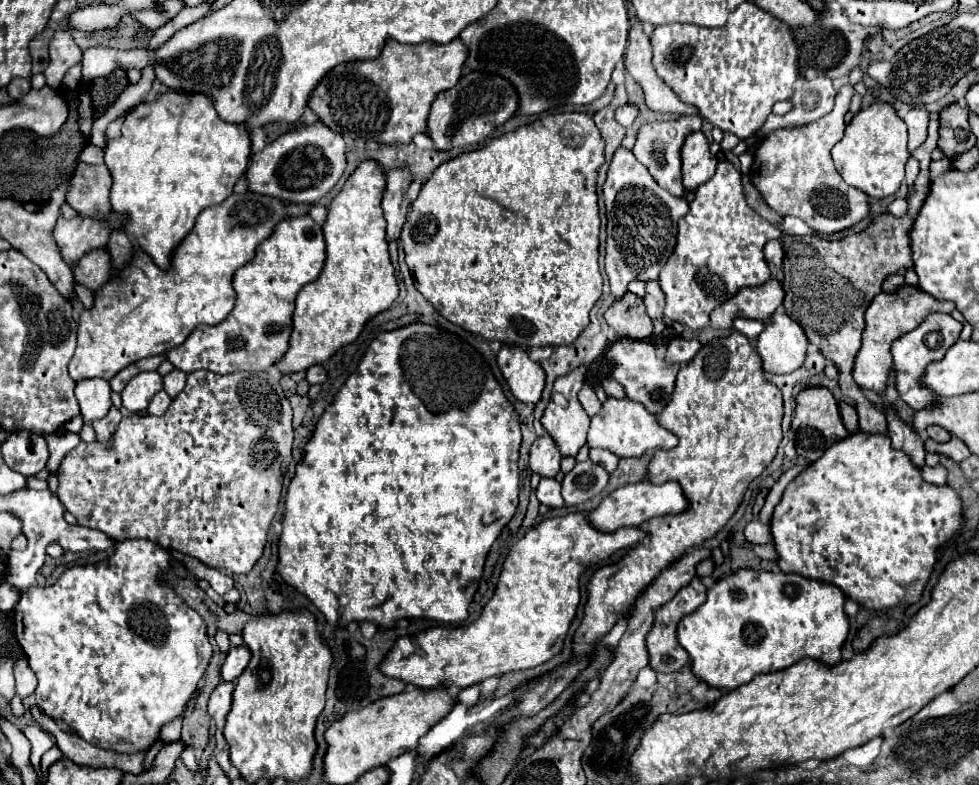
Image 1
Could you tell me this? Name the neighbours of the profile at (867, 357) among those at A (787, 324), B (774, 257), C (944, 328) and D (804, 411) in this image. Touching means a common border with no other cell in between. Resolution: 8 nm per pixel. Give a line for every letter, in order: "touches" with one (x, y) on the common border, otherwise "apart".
A: apart
B: apart
C: touches (910, 330)
D: apart

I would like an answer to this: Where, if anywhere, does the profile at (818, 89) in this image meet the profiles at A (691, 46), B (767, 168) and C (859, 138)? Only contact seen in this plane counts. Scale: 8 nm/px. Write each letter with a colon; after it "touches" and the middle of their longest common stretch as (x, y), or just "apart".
A: touches (764, 122)
B: touches (808, 123)
C: apart

